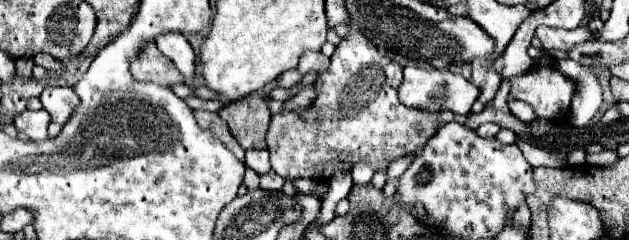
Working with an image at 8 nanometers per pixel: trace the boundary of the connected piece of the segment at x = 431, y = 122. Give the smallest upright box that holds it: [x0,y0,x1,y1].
[267,19,439,179]

